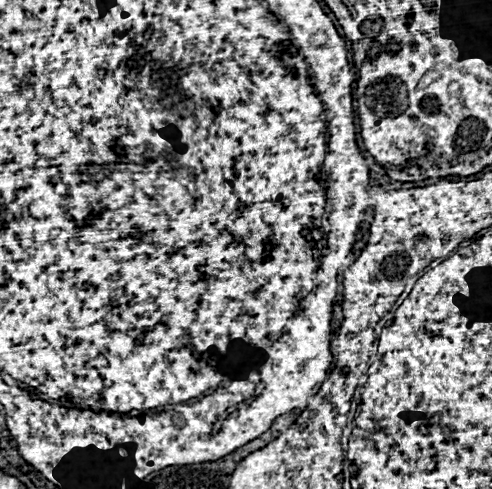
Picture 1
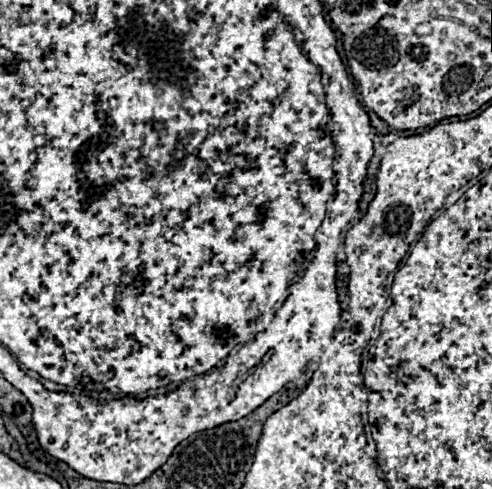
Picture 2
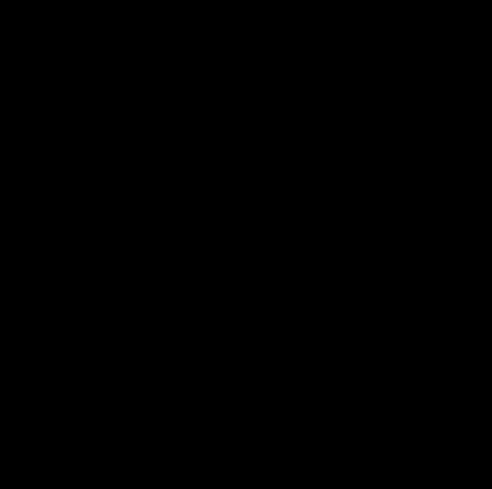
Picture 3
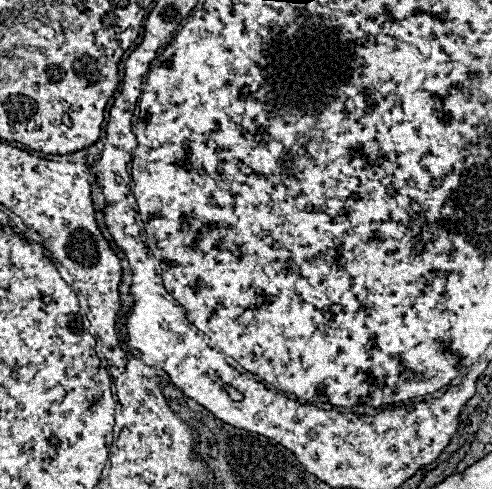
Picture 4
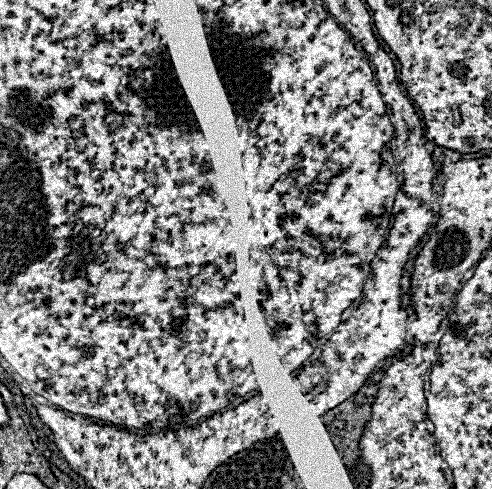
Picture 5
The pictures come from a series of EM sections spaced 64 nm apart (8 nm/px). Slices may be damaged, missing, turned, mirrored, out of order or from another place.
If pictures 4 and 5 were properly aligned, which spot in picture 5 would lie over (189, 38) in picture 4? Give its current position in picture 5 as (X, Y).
(333, 40)

